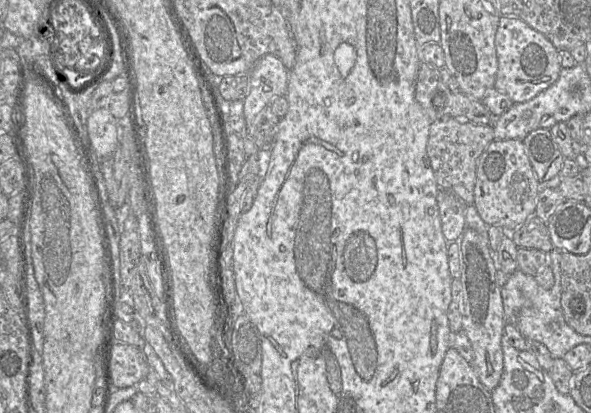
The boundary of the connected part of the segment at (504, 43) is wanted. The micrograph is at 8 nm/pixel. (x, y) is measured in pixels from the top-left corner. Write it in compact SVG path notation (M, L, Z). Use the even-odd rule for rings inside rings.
M501 16L495 34L498 70L494 88L506 94L514 103L529 101L550 87L563 68L558 49L540 32L518 16Z

